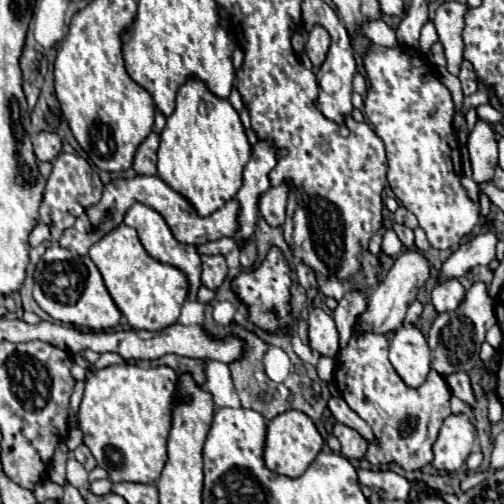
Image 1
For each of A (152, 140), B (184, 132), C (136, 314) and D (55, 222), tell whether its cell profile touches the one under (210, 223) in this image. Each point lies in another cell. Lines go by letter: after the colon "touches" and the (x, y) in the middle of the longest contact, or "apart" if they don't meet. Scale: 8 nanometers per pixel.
A: touches (147, 174)
B: touches (189, 201)
C: touches (102, 237)
D: touches (97, 202)

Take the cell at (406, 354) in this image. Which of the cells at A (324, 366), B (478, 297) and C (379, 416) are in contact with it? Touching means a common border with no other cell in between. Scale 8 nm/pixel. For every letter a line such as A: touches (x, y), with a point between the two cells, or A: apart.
A: apart
B: touches (430, 351)
C: touches (397, 371)

